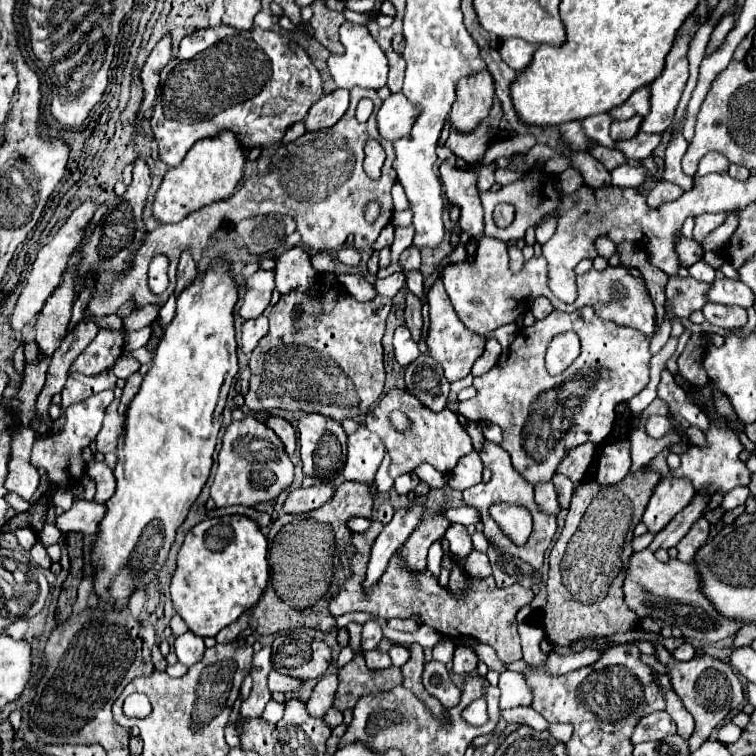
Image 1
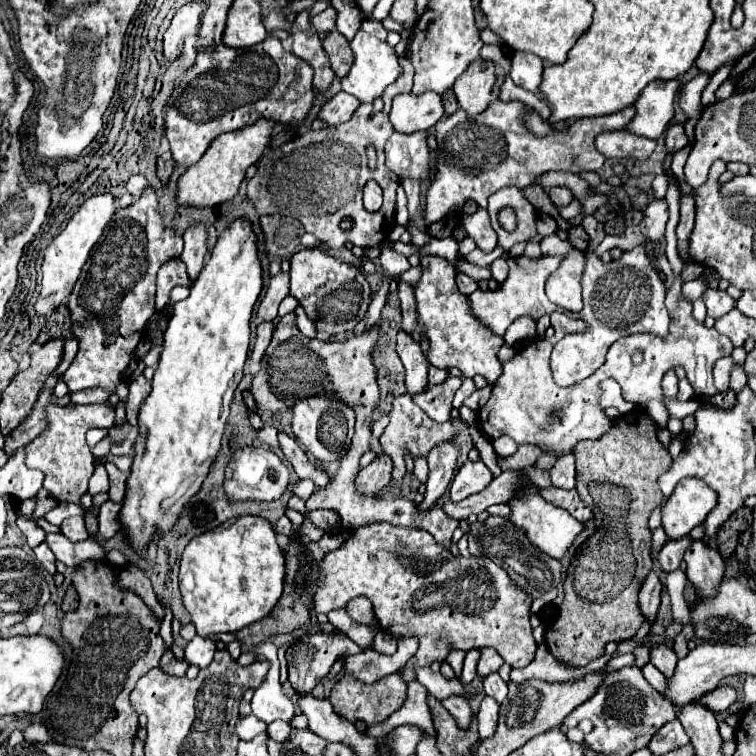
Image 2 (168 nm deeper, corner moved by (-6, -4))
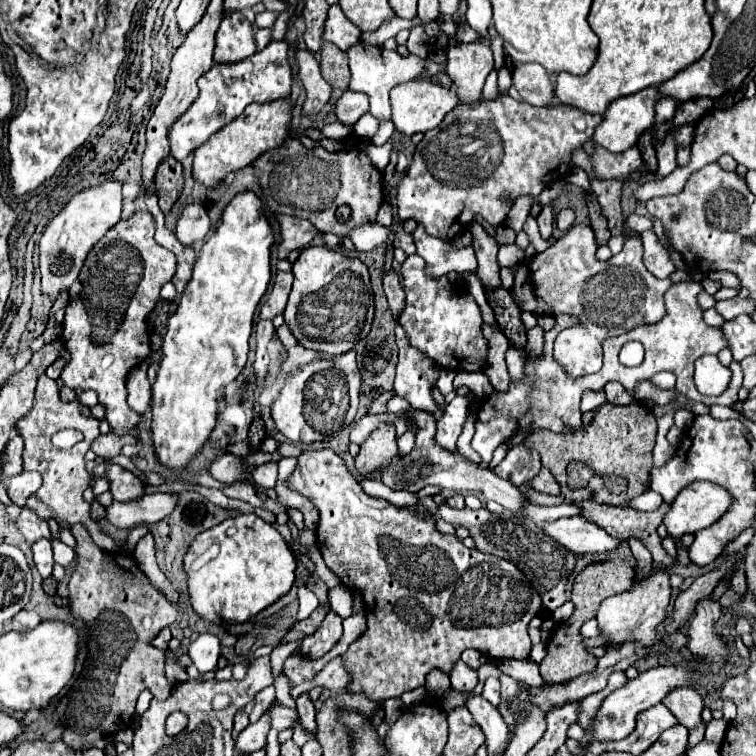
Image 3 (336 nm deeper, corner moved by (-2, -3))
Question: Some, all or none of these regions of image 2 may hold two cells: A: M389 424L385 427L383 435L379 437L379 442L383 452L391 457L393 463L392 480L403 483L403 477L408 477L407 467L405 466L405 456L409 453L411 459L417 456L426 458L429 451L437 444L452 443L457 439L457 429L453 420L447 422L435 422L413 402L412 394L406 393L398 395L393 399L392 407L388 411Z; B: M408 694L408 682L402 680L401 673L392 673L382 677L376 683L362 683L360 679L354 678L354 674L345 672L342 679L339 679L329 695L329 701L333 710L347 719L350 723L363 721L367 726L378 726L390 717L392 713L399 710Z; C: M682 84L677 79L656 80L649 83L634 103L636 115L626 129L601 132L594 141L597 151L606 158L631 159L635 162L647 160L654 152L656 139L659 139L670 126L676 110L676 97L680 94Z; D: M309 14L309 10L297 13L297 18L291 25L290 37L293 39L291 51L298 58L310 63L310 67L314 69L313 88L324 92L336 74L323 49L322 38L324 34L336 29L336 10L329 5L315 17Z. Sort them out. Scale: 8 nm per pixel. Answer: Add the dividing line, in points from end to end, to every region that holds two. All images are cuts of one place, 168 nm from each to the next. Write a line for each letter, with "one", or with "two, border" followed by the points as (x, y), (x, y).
A: one
B: one
C: two, border (626, 129), (641, 134), (655, 140)
D: two, border (310, 16), (310, 25), (322, 35)

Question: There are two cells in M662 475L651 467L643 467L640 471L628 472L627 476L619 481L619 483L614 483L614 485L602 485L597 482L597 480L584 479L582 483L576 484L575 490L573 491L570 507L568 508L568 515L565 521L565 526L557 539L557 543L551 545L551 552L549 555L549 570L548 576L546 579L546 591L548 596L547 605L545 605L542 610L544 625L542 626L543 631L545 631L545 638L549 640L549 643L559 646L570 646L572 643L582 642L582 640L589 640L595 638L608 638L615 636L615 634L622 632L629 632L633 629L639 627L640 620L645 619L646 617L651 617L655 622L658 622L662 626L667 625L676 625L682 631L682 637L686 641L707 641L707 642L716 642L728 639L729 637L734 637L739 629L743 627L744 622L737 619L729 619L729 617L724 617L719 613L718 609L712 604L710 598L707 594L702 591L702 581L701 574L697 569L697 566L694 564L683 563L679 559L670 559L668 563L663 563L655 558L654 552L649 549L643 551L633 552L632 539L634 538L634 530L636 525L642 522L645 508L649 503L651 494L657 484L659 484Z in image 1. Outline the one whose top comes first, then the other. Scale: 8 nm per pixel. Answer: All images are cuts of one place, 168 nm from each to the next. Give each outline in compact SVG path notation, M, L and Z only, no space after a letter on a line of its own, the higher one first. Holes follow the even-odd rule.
M646 466L640 471L628 472L622 481L614 485L602 485L593 479L584 479L582 483L576 484L565 526L557 543L550 547L549 575L545 578L548 601L542 610L542 628L545 638L553 646L570 646L582 640L608 638L639 627L640 620L635 611L625 603L623 586L627 578L627 563L634 554L632 539L635 527L642 522L651 494L661 478L660 473Z
M649 549L634 552L627 563L627 578L623 586L624 600L627 607L635 611L639 620L651 617L662 626L676 625L682 631L682 637L686 641L716 642L734 637L744 622L737 619L729 619L719 613L712 604L707 594L702 591L701 574L694 564L683 563L679 559L670 559L663 563L655 558L654 552Z

